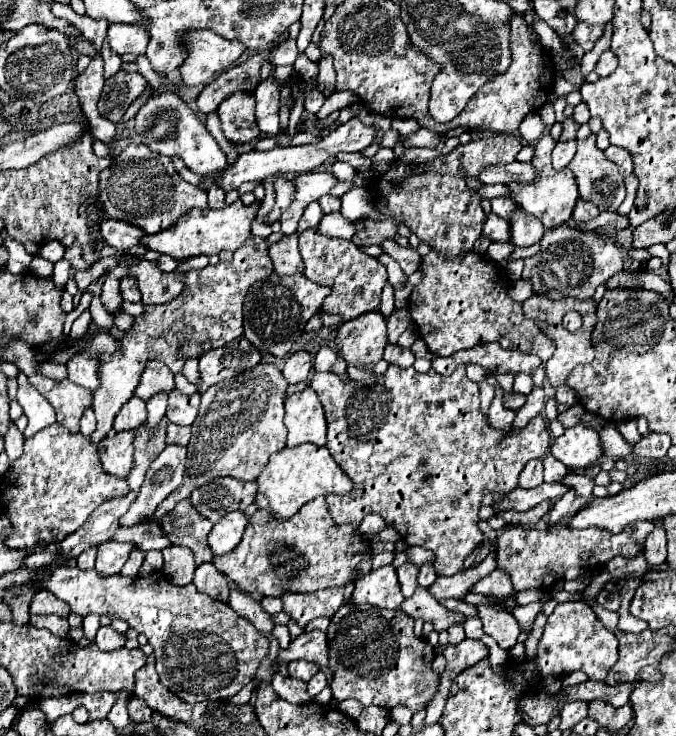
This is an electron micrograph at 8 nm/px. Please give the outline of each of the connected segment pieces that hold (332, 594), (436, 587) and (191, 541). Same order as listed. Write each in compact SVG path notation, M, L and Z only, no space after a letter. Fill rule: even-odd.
M332 586L330 590L316 590L314 594L282 594L282 610L300 626L314 618L332 616L342 604L350 602L354 586Z
M492 552L488 558L484 558L482 562L478 562L478 566L462 570L460 574L454 576L438 576L436 582L432 586L428 586L428 592L442 602L444 598L454 598L454 600L462 600L466 596L466 592L486 574L490 574L496 568L496 552Z
M176 508L172 514L164 516L160 520L160 524L176 524L170 530L170 540L172 540L172 544L190 548L194 552L196 566L200 566L202 562L212 562L214 554L210 552L208 542L206 542L206 536L208 536L212 524L206 518L202 518L194 510L182 512L180 508ZM178 514L180 514L180 520L178 520Z

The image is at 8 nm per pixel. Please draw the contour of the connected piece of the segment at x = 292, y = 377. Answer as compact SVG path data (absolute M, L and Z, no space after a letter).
M300 350L300 352L294 352L294 354L290 354L286 358L286 364L284 364L282 374L284 374L284 378L286 378L288 384L300 384L300 382L308 380L310 368L312 368L310 354Z

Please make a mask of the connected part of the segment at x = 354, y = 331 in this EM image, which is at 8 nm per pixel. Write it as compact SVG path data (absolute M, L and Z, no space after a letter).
M366 312L348 320L338 328L334 342L348 366L374 366L388 344L386 318L380 312Z

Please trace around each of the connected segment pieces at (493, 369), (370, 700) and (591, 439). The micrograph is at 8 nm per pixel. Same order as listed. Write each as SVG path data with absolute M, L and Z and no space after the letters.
M478 344L470 350L460 350L452 356L434 356L432 368L438 374L452 374L458 364L478 364L486 368L490 374L504 374L504 372L528 372L540 366L540 358L536 354L522 354L518 350L504 350L498 344Z
M346 604L342 606L328 626L328 650L330 660L328 668L332 670L334 678L330 682L332 696L336 700L354 698L362 706L380 706L380 708L394 708L394 706L406 706L412 712L418 712L420 708L428 706L428 702L436 696L440 686L440 676L432 670L432 660L436 656L434 648L426 644L424 638L418 638L414 634L414 620L406 616L402 610L384 610L370 604Z
M582 424L566 428L566 432L560 438L556 438L550 446L550 454L572 470L588 468L602 456L598 432Z

